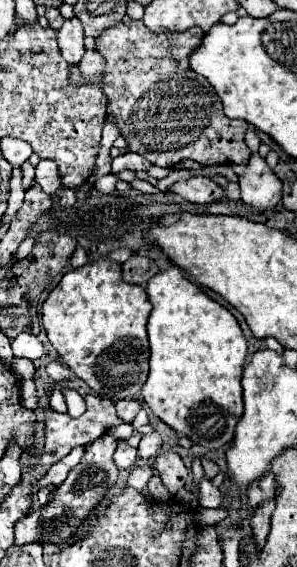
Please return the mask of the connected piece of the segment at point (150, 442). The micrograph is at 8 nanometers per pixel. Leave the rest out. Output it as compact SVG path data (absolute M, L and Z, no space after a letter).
M149 433L149 435L143 435L137 451L143 461L153 461L153 457L159 453L159 447L161 447L159 433Z

